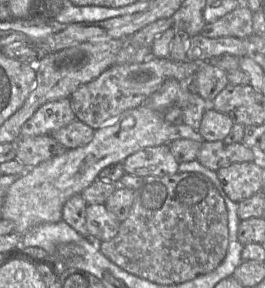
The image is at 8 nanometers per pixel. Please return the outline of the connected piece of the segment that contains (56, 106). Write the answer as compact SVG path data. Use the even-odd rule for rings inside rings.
M59 99L42 105L22 126L20 137L51 135L76 119L70 100Z

